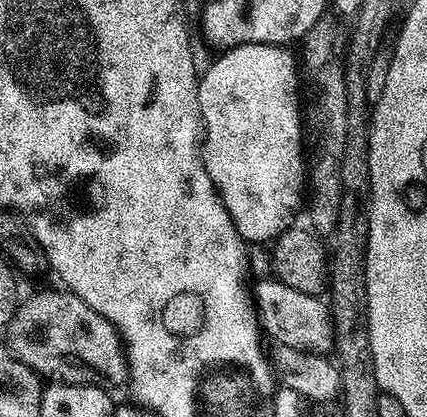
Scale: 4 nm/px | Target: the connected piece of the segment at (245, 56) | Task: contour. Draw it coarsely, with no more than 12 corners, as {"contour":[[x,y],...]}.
{"contour":[[291,49],[198,78],[204,167],[248,244],[306,198]]}

